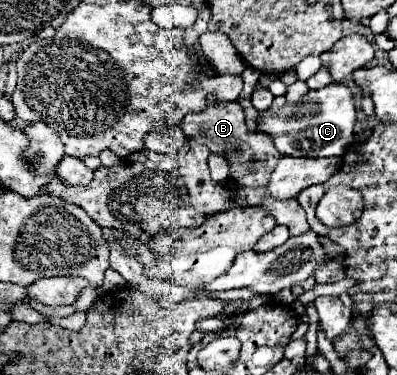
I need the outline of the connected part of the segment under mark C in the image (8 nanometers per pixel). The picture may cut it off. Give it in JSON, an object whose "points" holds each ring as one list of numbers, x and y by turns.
{"points":[[329,84,321,90,309,90,301,102,285,102,285,106,271,114,259,112,255,132,265,132,273,138,275,148,281,156,293,158,321,158,321,156,343,156,347,148,355,142,353,126,355,126,355,104,353,94,343,84]]}

